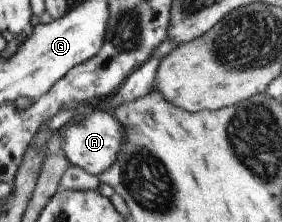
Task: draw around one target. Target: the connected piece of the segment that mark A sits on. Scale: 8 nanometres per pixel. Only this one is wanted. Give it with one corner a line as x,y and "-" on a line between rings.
89,108
85,111
86,114
78,122
72,122
70,119
58,128
58,134
62,136
60,152
70,165
78,166
84,172
96,176
116,160
116,154
124,142
124,128
109,111
98,108

